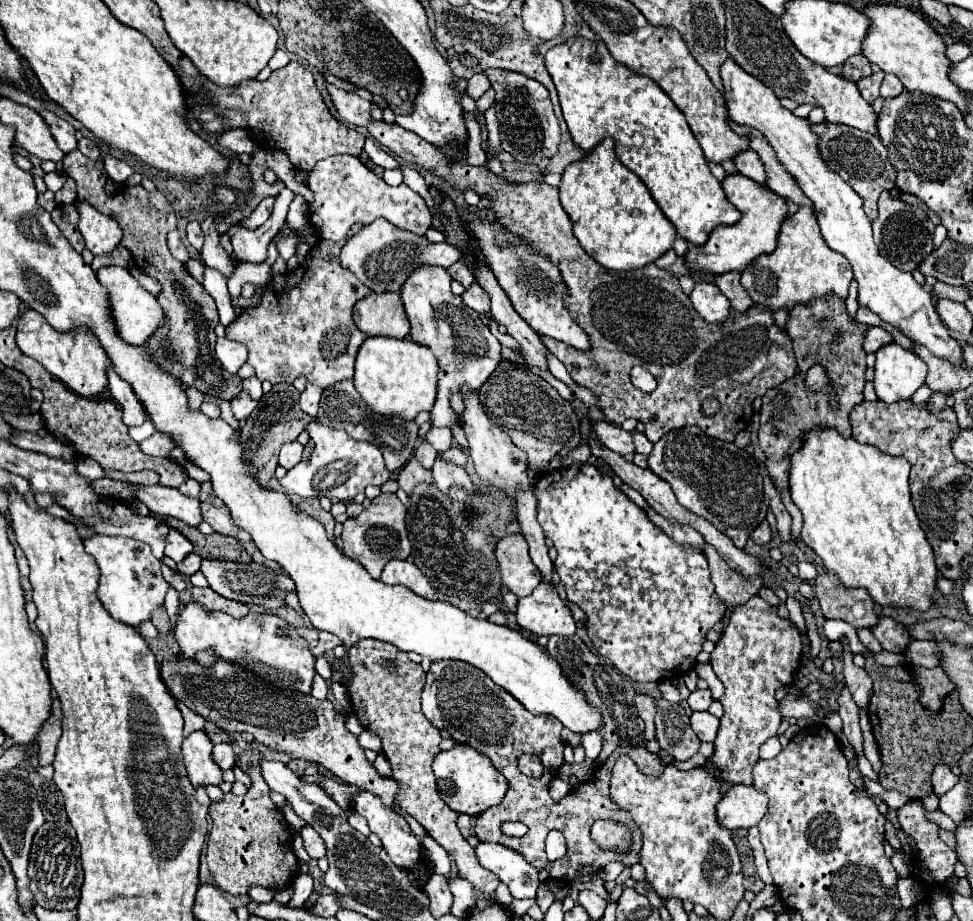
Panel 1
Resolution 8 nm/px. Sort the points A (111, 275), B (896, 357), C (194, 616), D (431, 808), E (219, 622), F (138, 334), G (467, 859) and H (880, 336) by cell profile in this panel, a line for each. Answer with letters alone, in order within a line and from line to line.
A F
B
C E
D G
H

